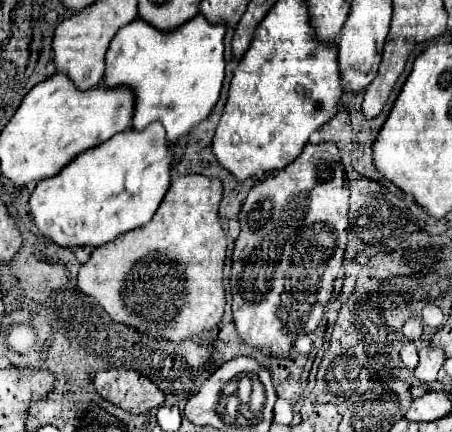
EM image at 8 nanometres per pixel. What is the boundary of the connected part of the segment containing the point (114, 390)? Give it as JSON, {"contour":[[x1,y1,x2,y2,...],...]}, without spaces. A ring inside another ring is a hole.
{"contour":[[106,368,93,379,95,390,107,402,129,414,143,414,165,404,165,394,149,378,132,368]]}

